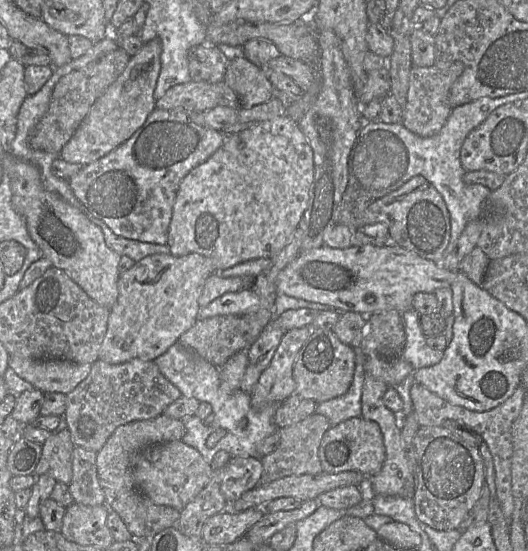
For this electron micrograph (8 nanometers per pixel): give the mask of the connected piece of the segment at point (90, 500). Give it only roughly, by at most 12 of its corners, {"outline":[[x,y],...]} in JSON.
{"outline":[[75,446],[74,502],[105,505],[97,474],[97,453]]}

